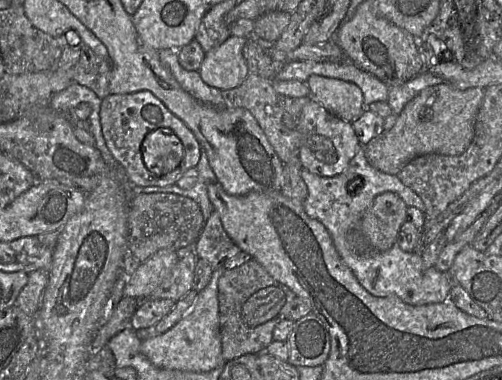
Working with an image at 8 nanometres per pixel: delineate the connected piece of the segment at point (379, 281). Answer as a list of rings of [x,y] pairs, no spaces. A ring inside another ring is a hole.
[[[361,146],[348,166],[333,177],[322,177],[302,169],[301,178],[307,187],[303,201],[305,213],[322,223],[329,232],[333,244],[346,266],[353,272],[358,282],[376,297],[395,295],[404,303],[420,306],[449,300],[454,281],[451,273],[436,268],[426,269],[421,256],[415,251],[405,252],[396,242],[389,250],[380,252],[370,248],[358,230],[358,224],[374,198],[384,192],[397,194],[407,205],[424,213],[422,199],[405,186],[397,175],[390,175],[372,167],[365,157],[365,147]]]

